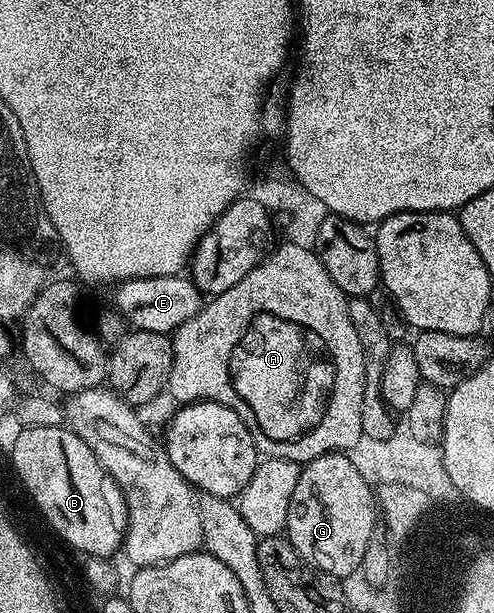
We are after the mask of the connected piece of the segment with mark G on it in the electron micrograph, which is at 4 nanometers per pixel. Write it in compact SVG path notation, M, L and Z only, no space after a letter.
M330 452L309 460L299 469L297 487L293 490L293 498L289 502L287 515L286 539L291 541L297 554L303 559L304 565L316 568L327 576L344 578L357 571L362 566L365 546L377 523L377 496L373 486L365 478L361 478L361 470L353 466L350 455L342 452Z

